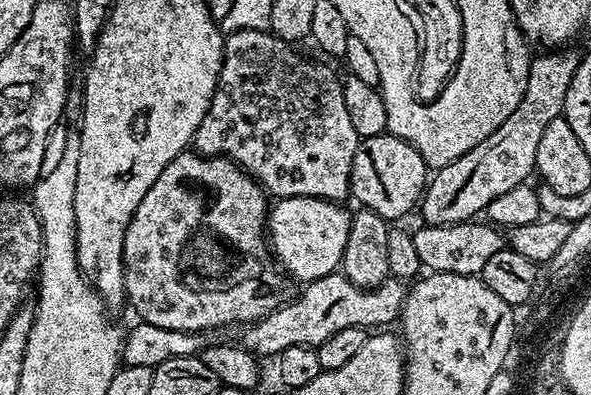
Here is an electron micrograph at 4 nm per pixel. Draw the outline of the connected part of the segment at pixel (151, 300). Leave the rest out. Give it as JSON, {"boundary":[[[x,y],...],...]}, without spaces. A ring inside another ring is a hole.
{"boundary":[[[186,150],[177,155],[155,178],[151,190],[143,194],[143,202],[135,210],[131,222],[125,231],[123,238],[123,258],[125,264],[125,294],[128,307],[133,307],[138,312],[140,319],[151,326],[163,326],[167,330],[183,330],[184,332],[208,333],[208,328],[225,328],[228,324],[241,324],[248,326],[257,320],[264,320],[267,314],[271,314],[276,308],[281,307],[290,299],[289,284],[291,280],[279,267],[271,244],[265,241],[265,200],[267,193],[248,172],[233,160],[227,160],[224,156],[202,156],[196,150]]]}

